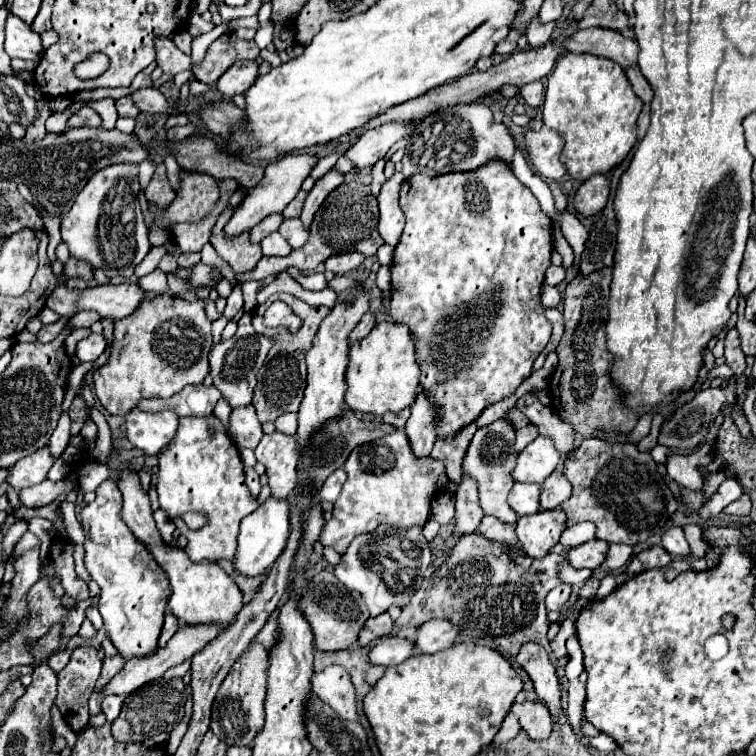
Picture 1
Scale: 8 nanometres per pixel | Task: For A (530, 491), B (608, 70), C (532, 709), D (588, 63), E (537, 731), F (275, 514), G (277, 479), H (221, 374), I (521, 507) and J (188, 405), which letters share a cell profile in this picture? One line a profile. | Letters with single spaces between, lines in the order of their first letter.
A I
B D
C E
F
G
H
J

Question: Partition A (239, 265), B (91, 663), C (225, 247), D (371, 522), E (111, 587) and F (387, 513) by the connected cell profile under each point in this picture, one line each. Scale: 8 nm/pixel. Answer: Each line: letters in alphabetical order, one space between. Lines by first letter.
A C
B
D F
E

